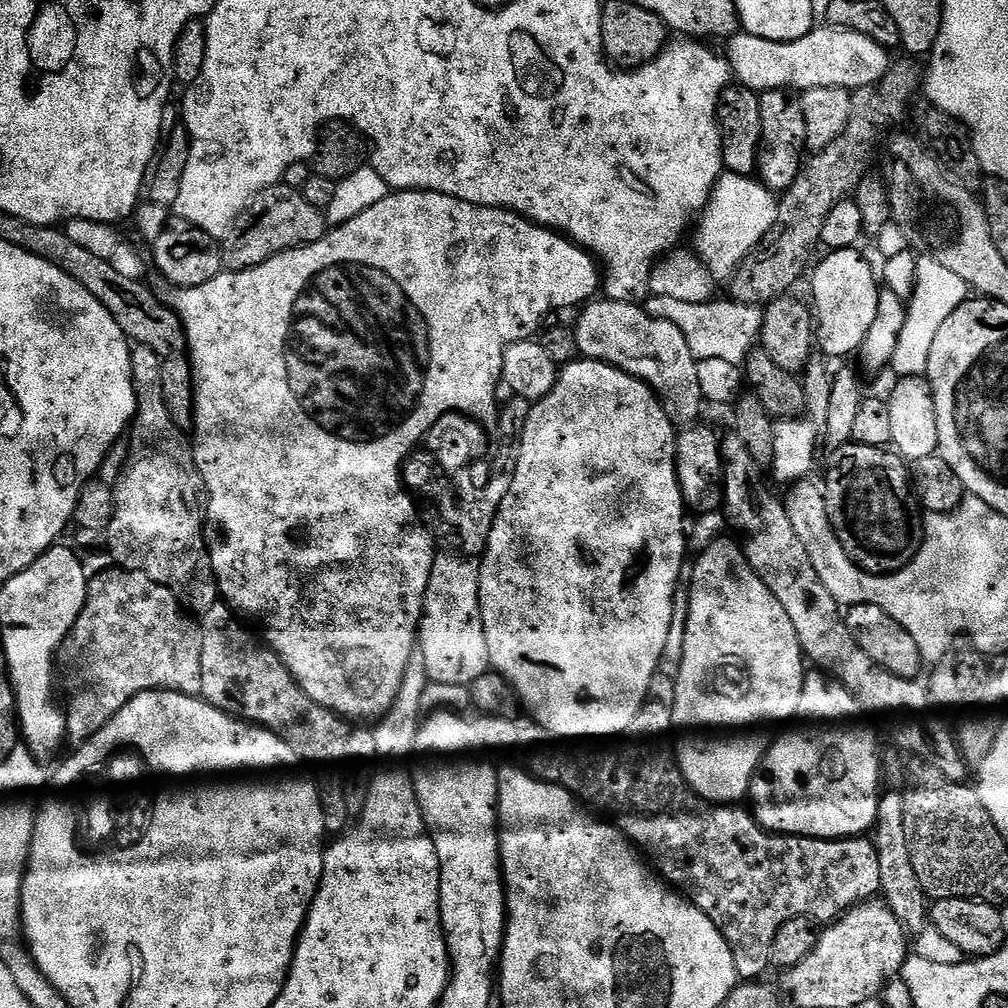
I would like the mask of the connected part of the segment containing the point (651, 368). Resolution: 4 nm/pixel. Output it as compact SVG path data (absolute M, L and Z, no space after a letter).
M596 298L579 309L580 317L574 323L576 350L583 359L601 360L634 378L651 386L660 400L660 405L669 410L675 408L696 408L705 403L702 389L698 384L697 361L686 344L686 338L678 326L664 318L652 317L644 306L616 302L607 298Z

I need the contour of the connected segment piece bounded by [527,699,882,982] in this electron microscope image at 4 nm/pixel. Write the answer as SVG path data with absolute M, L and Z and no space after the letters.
M649 699L634 714L627 734L611 742L544 744L529 754L527 767L536 779L560 785L589 809L601 808L614 827L647 857L660 879L714 922L722 938L732 947L737 977L744 982L759 981L763 977L760 975L769 971L769 952L778 926L794 918L827 926L880 892L882 873L878 870L876 845L868 838L809 840L769 834L757 824L747 807L710 804L700 799L684 783L673 749L671 752L662 741L652 737L659 734L660 728L672 727L671 707Z

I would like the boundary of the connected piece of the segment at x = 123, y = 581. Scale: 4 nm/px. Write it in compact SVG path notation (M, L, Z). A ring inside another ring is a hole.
M113 566L109 570L101 572L100 575L89 579L88 593L86 594L86 602L82 606L82 614L78 614L78 618L74 622L74 626L70 629L70 631L68 631L64 641L60 643L60 650L56 654L55 663L58 669L59 679L62 681L62 688L64 684L65 690L68 691L68 704L66 703L66 707L64 708L64 721L66 722L67 739L69 741L73 740L73 745L79 746L81 744L85 744L87 740L91 738L91 736L98 734L98 730L102 730L102 726L106 726L106 722L110 722L110 718L114 718L114 714L118 714L118 710L122 710L122 706L126 706L133 698L135 698L138 694L142 694L143 692L177 692L178 694L182 694L183 696L200 696L200 637L198 635L197 625L193 623L193 621L191 624L191 622L188 621L184 616L188 617L186 615L185 609L181 607L174 594L172 594L164 584L154 582L146 574L142 574L141 572L127 572L124 568Z

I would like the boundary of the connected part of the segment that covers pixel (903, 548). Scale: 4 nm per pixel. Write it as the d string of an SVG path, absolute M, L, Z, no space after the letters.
M855 442L831 449L830 455L832 457L828 460L828 477L822 480L824 501L828 507L830 526L838 542L842 542L849 561L855 567L873 574L899 572L916 557L916 549L922 543L918 520L916 524L917 509L914 507L909 465L895 451L888 448L862 446Z

